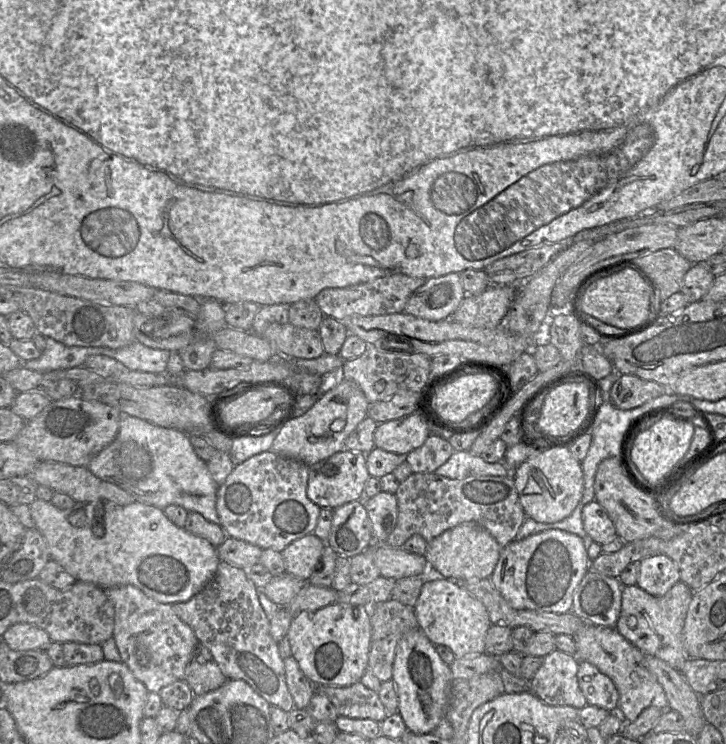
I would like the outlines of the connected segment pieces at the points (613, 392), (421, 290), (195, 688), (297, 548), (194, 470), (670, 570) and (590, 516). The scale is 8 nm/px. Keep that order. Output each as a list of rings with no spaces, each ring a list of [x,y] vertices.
[[[621,374],[610,389],[610,402],[622,410],[639,407],[662,395],[665,388],[635,375]]]
[[[460,273],[430,278],[409,297],[404,312],[430,321],[448,319],[466,295]]]
[[[198,643],[184,673],[184,681],[192,689],[194,696],[216,690],[227,680],[210,651]]]
[[[313,532],[287,545],[282,553],[285,572],[308,581],[316,568],[326,541]]]
[[[121,415],[114,440],[94,456],[86,467],[93,475],[123,489],[136,501],[160,509],[179,505],[220,524],[216,510],[219,485],[212,478],[206,462],[195,453],[189,435],[184,432]]]
[[[653,555],[640,561],[636,585],[650,595],[661,597],[679,581],[679,569],[668,556]]]
[[[595,500],[584,506],[582,522],[588,540],[593,540],[600,545],[613,541],[617,535],[607,512]]]

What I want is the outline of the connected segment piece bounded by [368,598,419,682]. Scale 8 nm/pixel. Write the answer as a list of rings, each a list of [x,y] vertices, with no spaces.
[[[395,599],[370,606],[371,643],[368,668],[381,681],[392,680],[396,646],[409,631],[419,629],[414,607]]]

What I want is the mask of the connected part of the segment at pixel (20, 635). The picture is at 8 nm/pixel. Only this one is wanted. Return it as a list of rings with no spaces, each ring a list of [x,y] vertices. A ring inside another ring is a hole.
[[[16,623],[7,628],[1,640],[15,651],[47,650],[52,641],[42,628],[28,623]]]

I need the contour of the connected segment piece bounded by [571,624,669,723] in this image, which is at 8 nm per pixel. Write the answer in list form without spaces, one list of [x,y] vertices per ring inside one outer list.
[[[593,624],[586,629],[579,629],[571,637],[575,641],[577,660],[590,662],[614,682],[619,693],[618,713],[625,723],[635,721],[647,708],[669,708],[662,685],[644,666],[645,654],[626,640],[616,628]]]

